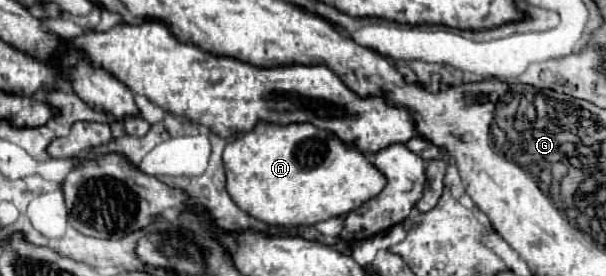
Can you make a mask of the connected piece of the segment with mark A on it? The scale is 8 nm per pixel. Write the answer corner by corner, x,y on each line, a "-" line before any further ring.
258,122
258,126
224,148
226,188
232,200
250,216
282,228
314,226
334,216
346,216
360,208
366,200
378,196
386,186
386,176
356,148
344,144
336,134
320,130
314,124
274,124

